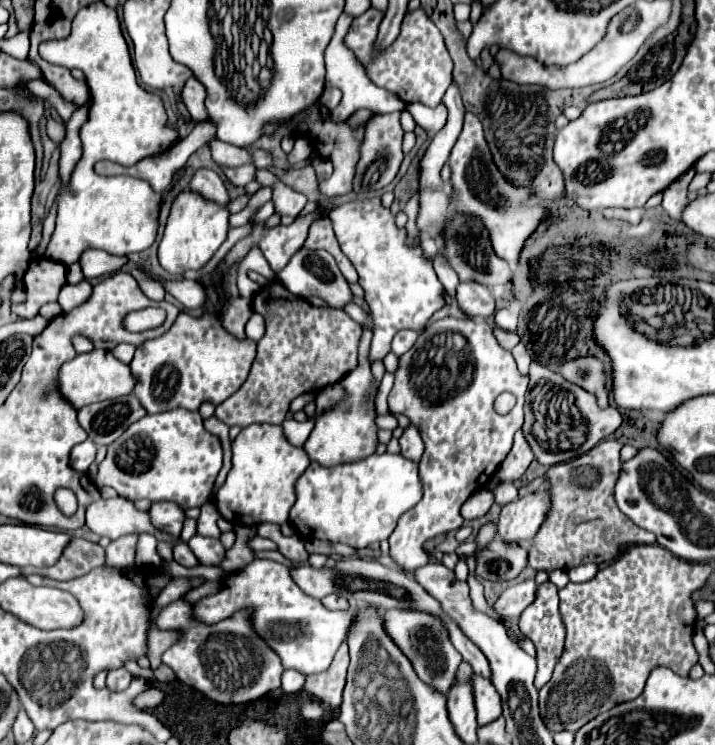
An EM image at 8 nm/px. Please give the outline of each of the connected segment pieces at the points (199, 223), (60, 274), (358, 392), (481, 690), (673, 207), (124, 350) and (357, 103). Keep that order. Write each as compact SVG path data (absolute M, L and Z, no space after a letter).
M180 191L172 201L164 237L158 245L160 265L172 275L180 275L186 269L200 271L200 267L204 267L218 251L218 247L224 243L228 233L228 215L230 213L226 207L208 201L206 197L194 191Z
M32 257L24 273L26 301L14 303L14 313L22 319L38 315L44 303L56 301L60 289L66 285L66 265L50 261L48 257Z
M366 329L366 365L358 365L354 371L346 373L342 377L340 387L344 389L344 397L340 399L338 405L332 409L324 411L322 415L316 415L314 429L310 431L304 451L312 461L318 461L324 467L334 467L334 465L344 465L344 463L356 463L368 455L372 455L378 447L378 427L374 423L376 419L376 409L374 409L374 399L378 395L378 387L374 387L374 377L370 373L370 363L368 363L368 351L370 351L370 339L372 333Z
M474 675L472 687L474 687L474 705L478 713L478 723L486 725L498 719L502 713L502 703L500 703L500 695L496 693L494 685L488 679Z
M690 167L686 173L682 173L674 183L670 183L664 191L662 191L662 195L664 195L664 199L662 199L662 209L672 217L672 219L676 219L678 217L678 213L682 211L682 205L688 201L688 185L690 185L690 181L692 181L692 177L696 175L696 169L694 167Z
M122 343L122 345L118 345L118 347L112 351L112 355L114 355L116 359L120 359L122 363L130 363L130 361L132 361L132 357L134 357L134 351L136 351L136 347L134 347L134 345Z
M342 13L338 23L336 23L332 43L330 43L328 51L326 51L326 85L338 87L344 93L342 103L332 111L332 117L334 119L346 119L348 115L352 115L358 109L368 109L372 113L396 113L396 111L402 111L406 107L406 103L398 101L398 97L394 97L390 91L384 91L384 89L378 89L376 85L372 85L372 81L366 77L364 69L358 67L356 59L346 51L344 35L346 35L350 23L352 23L352 17L348 13Z

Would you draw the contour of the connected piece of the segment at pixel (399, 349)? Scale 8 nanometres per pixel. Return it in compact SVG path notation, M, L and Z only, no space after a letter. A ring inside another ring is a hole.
M402 329L402 331L398 331L398 333L394 335L394 339L392 339L392 351L394 351L396 355L406 353L406 351L414 345L416 337L418 337L418 331L412 331L412 329Z

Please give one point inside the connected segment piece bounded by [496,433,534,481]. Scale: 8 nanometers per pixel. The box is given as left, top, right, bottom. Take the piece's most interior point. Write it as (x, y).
(517, 461)

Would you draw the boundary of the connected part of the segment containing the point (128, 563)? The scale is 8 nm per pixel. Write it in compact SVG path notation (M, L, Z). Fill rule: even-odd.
M126 535L112 541L106 551L106 567L110 569L130 569L134 565L134 545L136 535Z

